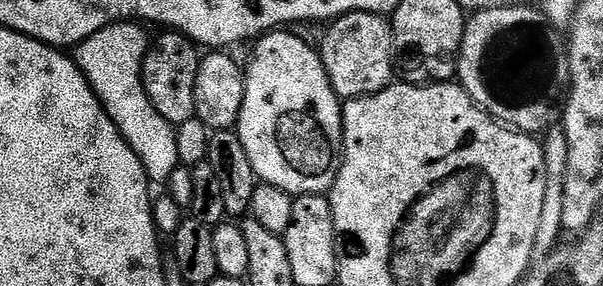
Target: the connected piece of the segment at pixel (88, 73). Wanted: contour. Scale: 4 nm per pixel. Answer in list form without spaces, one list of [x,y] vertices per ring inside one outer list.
[[[130,21],[107,25],[74,46],[73,60],[90,83],[99,104],[105,107],[109,119],[113,119],[117,131],[121,131],[125,143],[129,143],[137,159],[141,159],[148,181],[167,183],[173,171],[180,168],[176,126],[170,125],[161,111],[153,107],[143,86],[143,60],[149,48],[149,36],[142,28],[146,29],[142,24]]]

